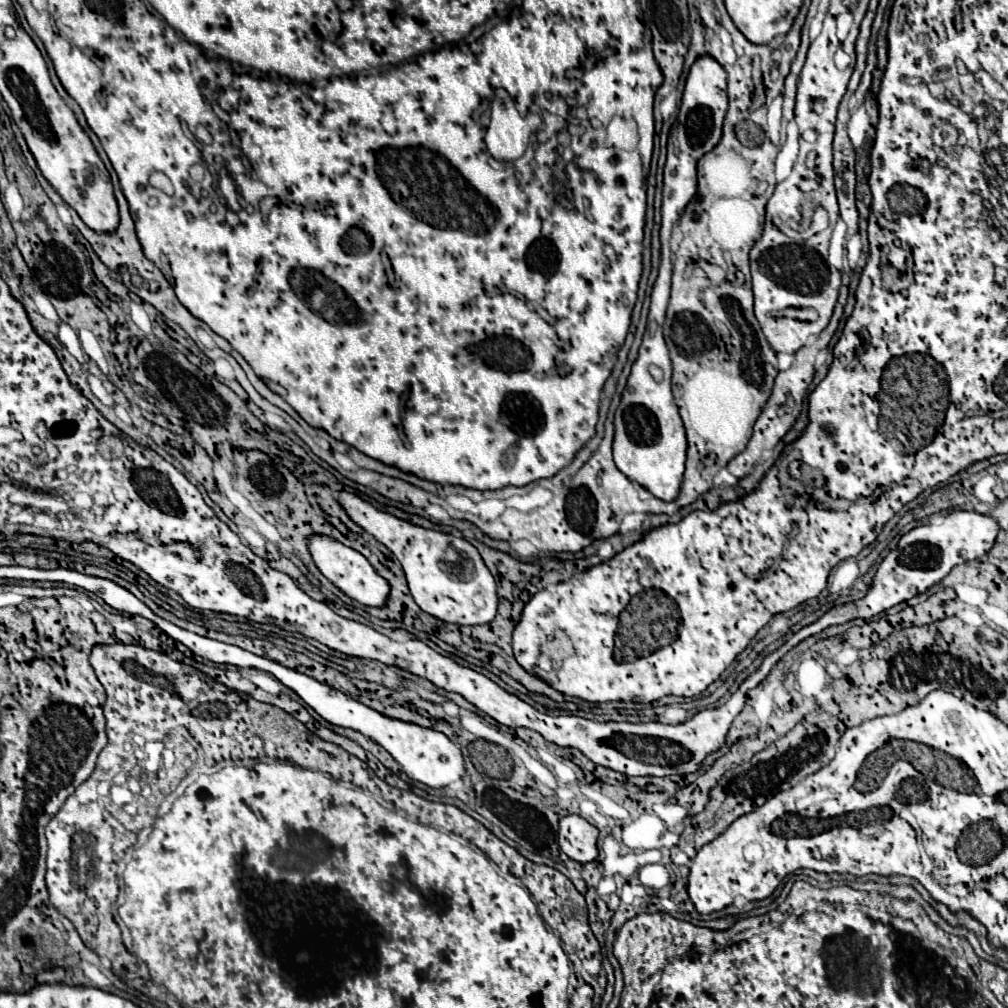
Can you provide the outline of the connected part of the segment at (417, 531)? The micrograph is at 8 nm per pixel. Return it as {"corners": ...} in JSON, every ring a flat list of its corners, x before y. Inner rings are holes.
{"corners":[[346,491,338,495,338,501,354,523,374,535,396,555,404,567,410,593,424,613,454,625,486,625,494,619,499,602,497,586,474,545,460,537,422,529,408,521,382,513,370,503,362,501,358,495]]}

